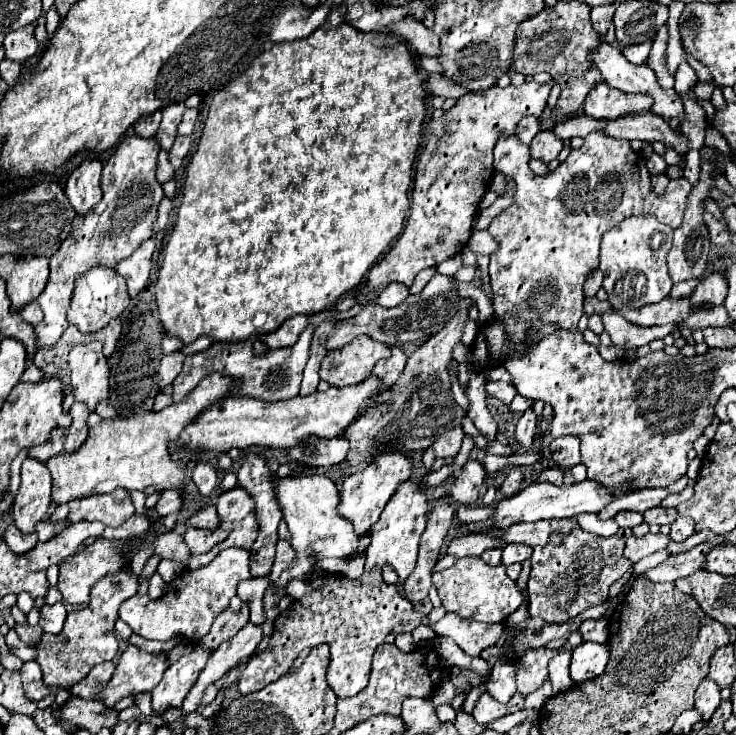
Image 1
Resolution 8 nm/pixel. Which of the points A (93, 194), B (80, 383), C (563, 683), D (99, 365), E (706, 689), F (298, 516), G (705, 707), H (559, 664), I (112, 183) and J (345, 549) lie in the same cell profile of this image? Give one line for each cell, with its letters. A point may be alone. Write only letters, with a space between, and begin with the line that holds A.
A
B D
C H
E G
F J
I

